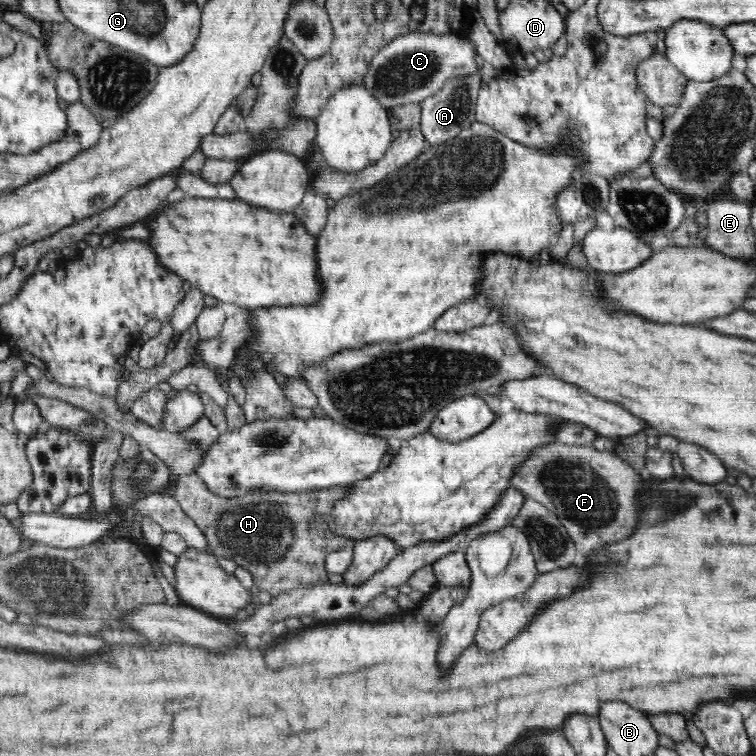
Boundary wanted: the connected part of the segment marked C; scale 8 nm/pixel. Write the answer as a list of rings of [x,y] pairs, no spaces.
[[[408,33],[383,46],[370,62],[363,86],[388,110],[397,104],[421,103],[453,77],[474,75],[481,68],[475,44],[466,36]]]

